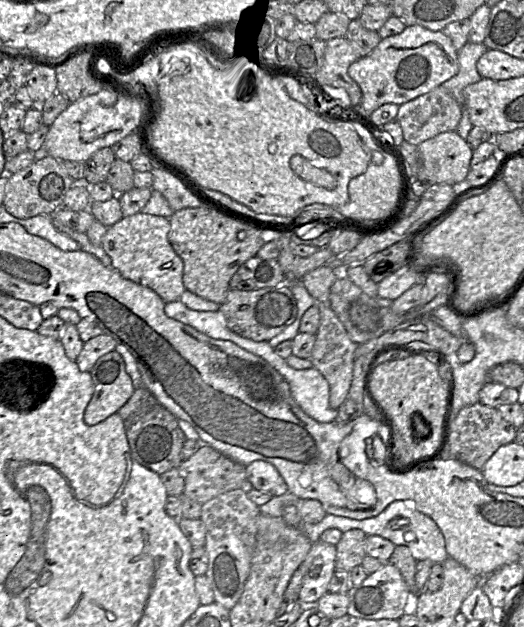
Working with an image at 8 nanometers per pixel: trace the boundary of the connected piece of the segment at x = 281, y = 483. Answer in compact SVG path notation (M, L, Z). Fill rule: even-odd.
M257 460L246 466L247 480L256 490L272 496L288 492L288 486L278 470L269 462Z

